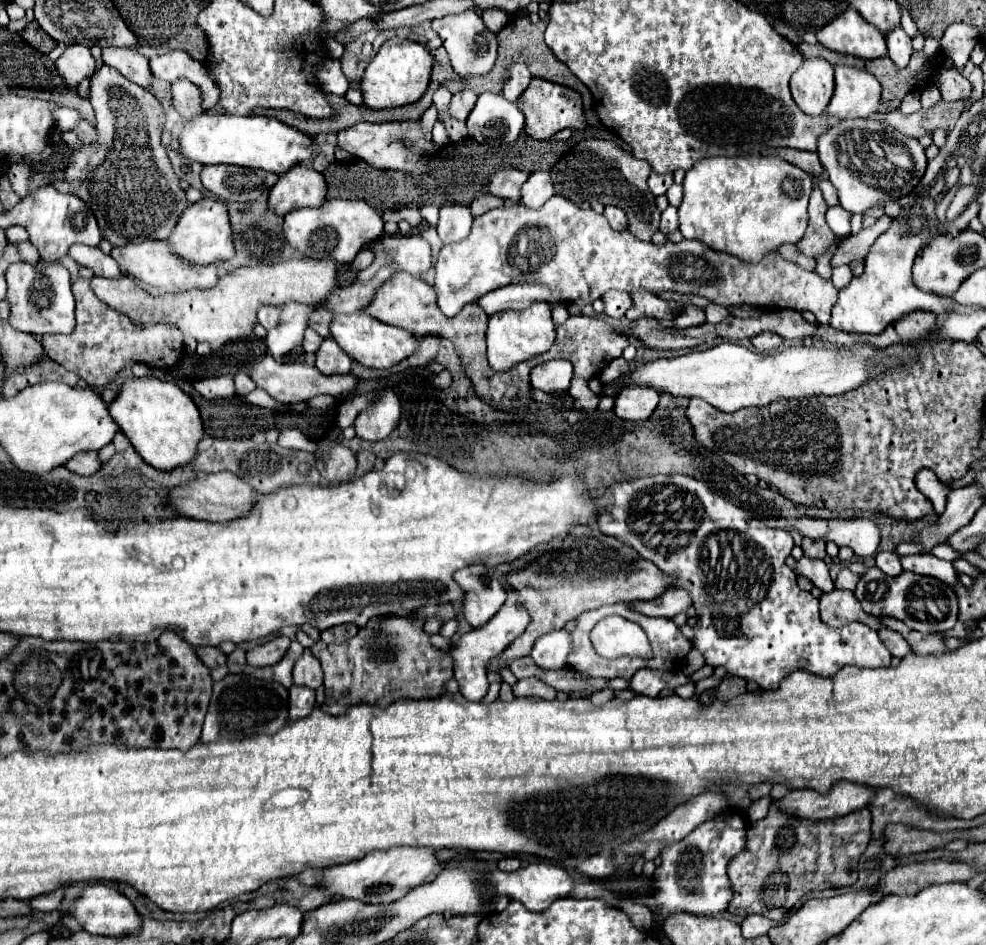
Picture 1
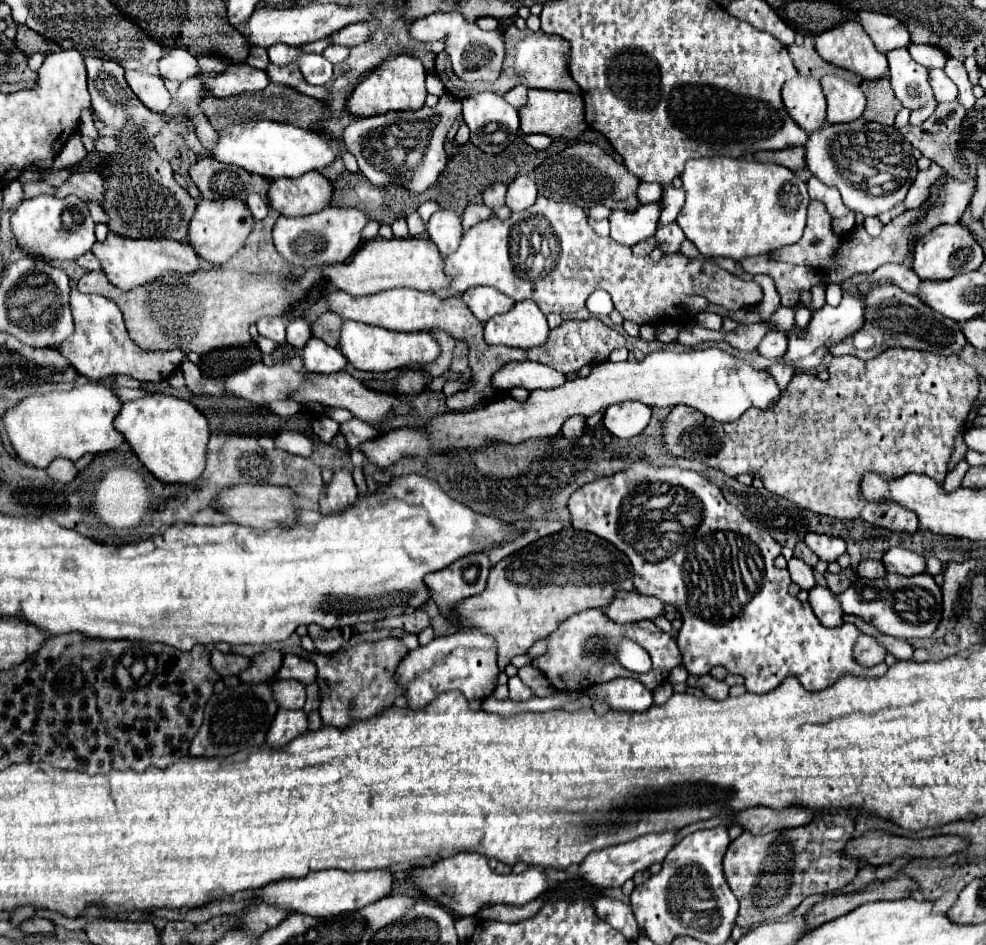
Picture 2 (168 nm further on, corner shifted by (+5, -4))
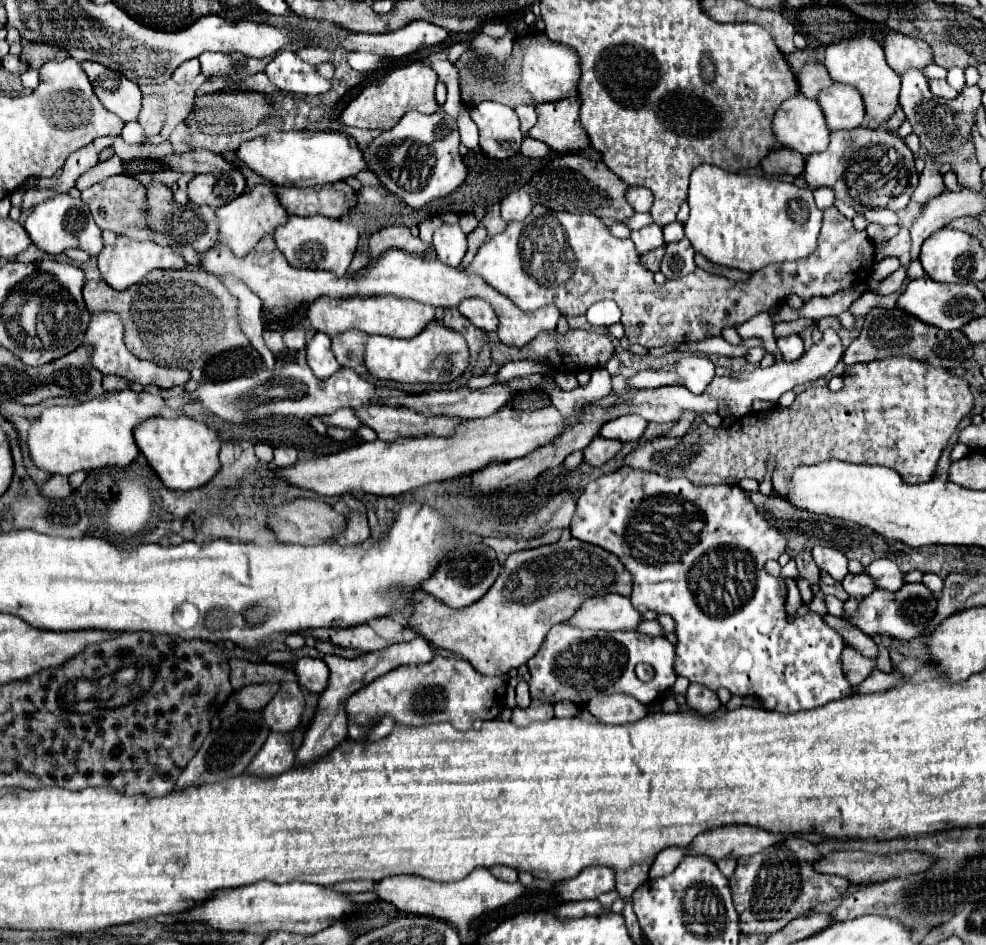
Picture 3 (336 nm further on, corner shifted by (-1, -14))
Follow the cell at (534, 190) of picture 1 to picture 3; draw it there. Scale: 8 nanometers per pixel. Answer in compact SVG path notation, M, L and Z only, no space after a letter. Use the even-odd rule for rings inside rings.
M520 189L502 199L502 217L506 221L524 221L530 215L532 207L534 203L530 195L524 189Z

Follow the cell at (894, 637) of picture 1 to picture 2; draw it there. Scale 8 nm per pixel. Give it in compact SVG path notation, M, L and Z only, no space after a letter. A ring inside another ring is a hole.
M858 635L858 641L854 645L854 661L858 661L862 667L872 667L882 663L884 657L886 649L882 649L882 645L878 645L870 635Z

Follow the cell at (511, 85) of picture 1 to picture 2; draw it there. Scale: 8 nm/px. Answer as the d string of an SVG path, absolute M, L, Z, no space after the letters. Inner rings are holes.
M518 85L518 87L514 87L514 89L510 89L506 95L504 95L504 99L514 107L514 109L520 109L522 105L526 105L526 87L524 85Z

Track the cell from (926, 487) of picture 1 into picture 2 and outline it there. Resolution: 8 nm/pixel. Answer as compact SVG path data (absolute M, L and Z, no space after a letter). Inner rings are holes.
M962 459L952 471L948 471L948 475L946 475L946 479L944 479L944 489L946 491L956 491L960 485L962 485L962 479L964 479L964 475L966 475L966 471L970 469L970 465L968 465L968 461L966 459Z

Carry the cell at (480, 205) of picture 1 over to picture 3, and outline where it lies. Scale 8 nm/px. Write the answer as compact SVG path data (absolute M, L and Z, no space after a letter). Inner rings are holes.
M478 225L478 227L468 235L468 253L466 253L466 259L462 261L460 267L466 267L466 265L472 261L472 257L476 255L478 247L486 241L486 237L488 237L488 233L486 233L486 229L484 229L482 225Z

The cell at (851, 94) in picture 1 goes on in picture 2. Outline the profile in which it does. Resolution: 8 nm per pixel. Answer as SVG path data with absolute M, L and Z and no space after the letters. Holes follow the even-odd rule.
M836 75L822 77L820 85L828 101L828 123L850 123L862 117L866 107L866 97L860 91L860 87Z

